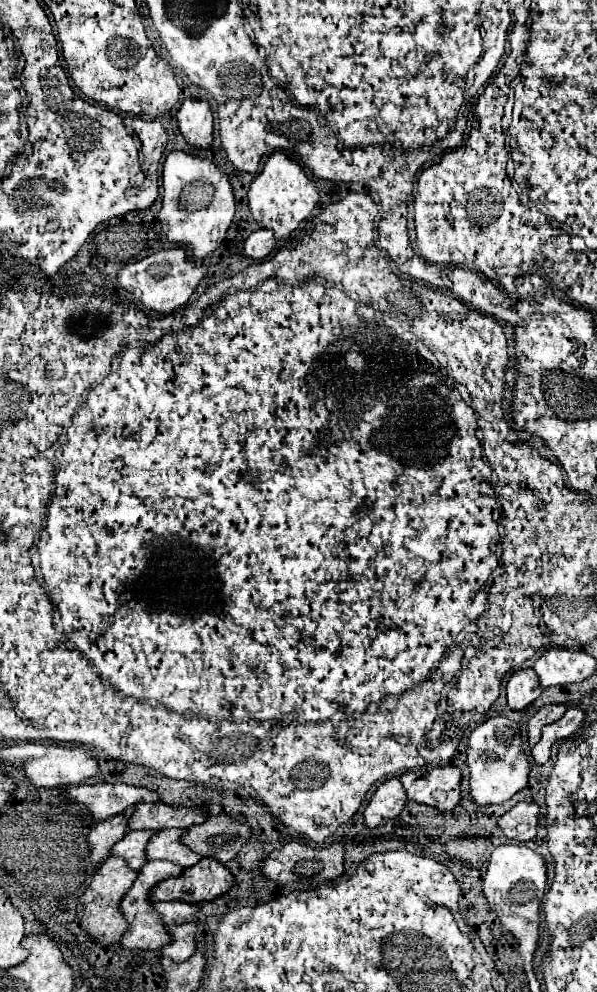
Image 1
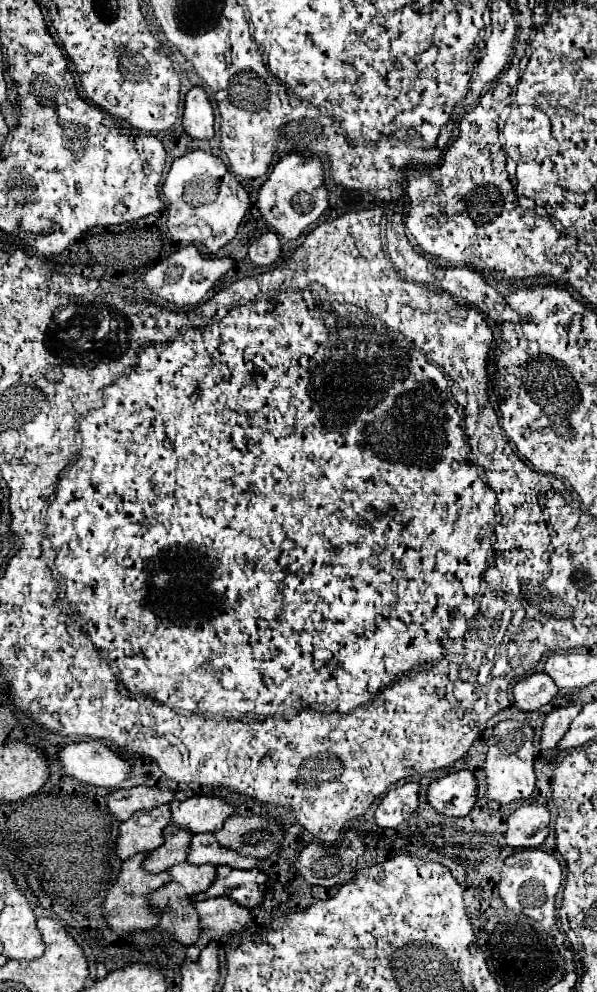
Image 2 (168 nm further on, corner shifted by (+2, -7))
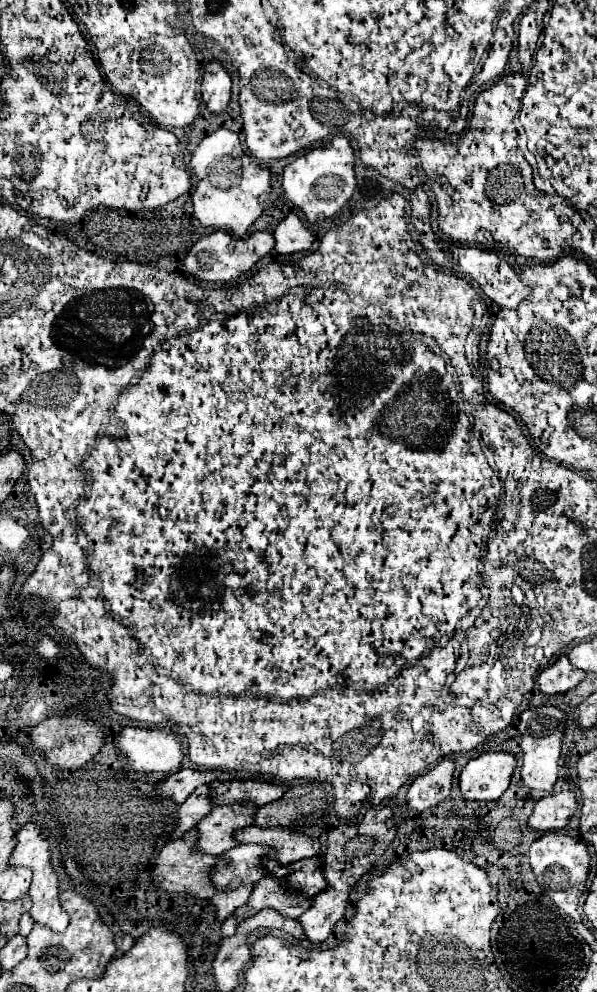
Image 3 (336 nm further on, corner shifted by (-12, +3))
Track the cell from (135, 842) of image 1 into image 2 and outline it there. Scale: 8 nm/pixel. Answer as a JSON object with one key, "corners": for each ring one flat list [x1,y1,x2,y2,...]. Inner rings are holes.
{"corners":[[169,824,163,836,165,836,165,844,149,852,145,860,147,872,165,872,167,868,187,860,189,840,193,838,193,834,185,832,185,828,177,828,177,824]]}

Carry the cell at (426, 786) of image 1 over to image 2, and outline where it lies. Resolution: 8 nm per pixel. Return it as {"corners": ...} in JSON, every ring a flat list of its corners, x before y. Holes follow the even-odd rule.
{"corners":[[471,770,447,774,429,786,427,800,441,814,467,816,477,802,477,778]]}

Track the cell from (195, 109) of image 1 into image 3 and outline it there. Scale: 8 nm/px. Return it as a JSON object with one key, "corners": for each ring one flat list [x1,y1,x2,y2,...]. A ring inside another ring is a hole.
{"corners":[[213,62,207,66,203,74,201,94,203,94,203,102,209,108,209,112,215,114,227,108,229,98,231,98,231,78,221,64]]}

